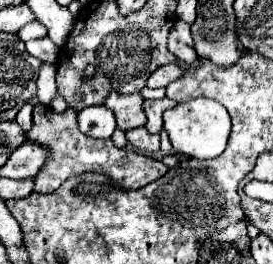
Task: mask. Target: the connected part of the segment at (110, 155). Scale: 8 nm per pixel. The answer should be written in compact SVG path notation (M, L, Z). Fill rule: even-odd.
M37 104L33 110L33 128L25 134L29 142L47 146L51 152L43 164L43 168L35 176L35 192L39 194L51 194L55 188L63 184L69 176L83 174L83 172L101 172L105 174L115 188L119 190L137 190L143 188L163 174L167 174L167 166L161 160L147 158L139 152L127 150L127 148L115 148L111 140L97 140L91 136L85 136L77 126L77 112L67 108L63 114L57 114L49 106Z

